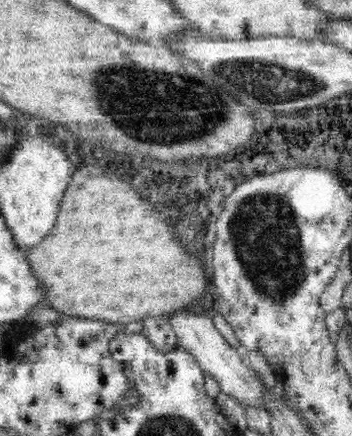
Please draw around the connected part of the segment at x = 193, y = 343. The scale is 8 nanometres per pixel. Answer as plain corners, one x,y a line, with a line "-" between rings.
184,306
168,316
168,322
174,329
177,343
185,352
190,352
198,361
200,368
208,376
212,376
221,386
221,392
238,399
242,406
262,406
264,385
254,375
254,369
242,362
240,354
224,339
224,336
215,327
212,318
207,313
196,314

